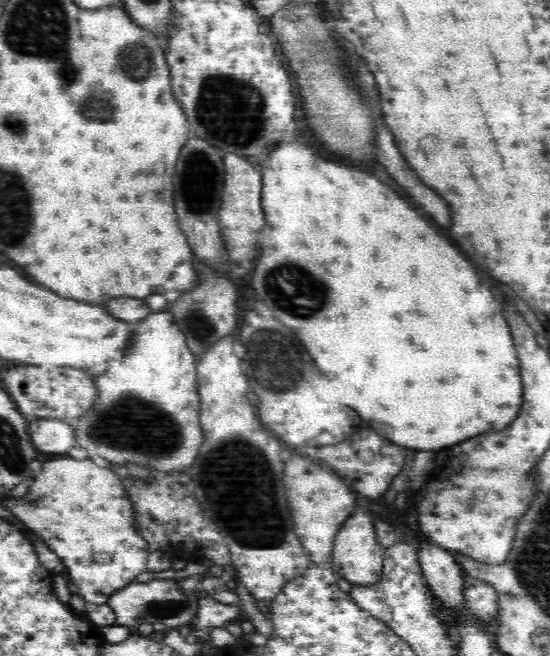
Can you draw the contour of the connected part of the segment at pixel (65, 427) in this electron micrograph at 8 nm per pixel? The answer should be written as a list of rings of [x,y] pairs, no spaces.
[[[36,419],[28,422],[31,444],[44,454],[65,455],[75,443],[74,428],[64,419]]]

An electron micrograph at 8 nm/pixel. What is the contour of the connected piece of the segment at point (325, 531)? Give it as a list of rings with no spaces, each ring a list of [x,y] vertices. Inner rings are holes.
[[[292,456],[284,462],[284,486],[286,486],[287,505],[291,514],[295,533],[302,543],[303,550],[310,555],[313,564],[330,565],[334,539],[344,526],[345,520],[356,510],[356,496],[348,490],[348,486],[328,466],[318,466],[318,462]]]

